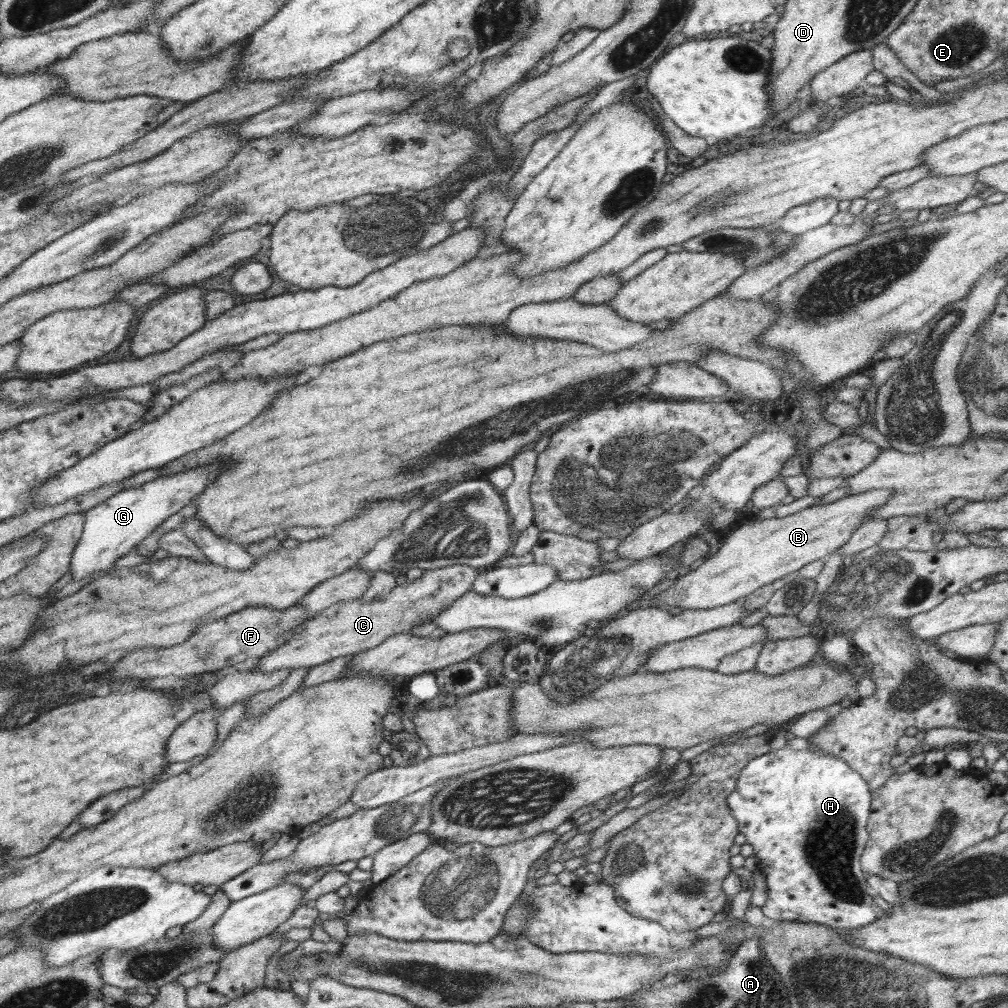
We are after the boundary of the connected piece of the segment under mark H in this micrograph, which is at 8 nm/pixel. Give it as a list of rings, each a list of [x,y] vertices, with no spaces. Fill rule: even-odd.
[[[786,747],[780,748],[776,752],[758,756],[756,759],[746,763],[746,766],[740,771],[736,786],[730,796],[728,796],[727,801],[732,816],[738,822],[739,833],[744,834],[747,843],[753,846],[753,855],[759,860],[758,869],[765,875],[768,897],[761,909],[764,916],[767,917],[767,921],[818,923],[832,930],[846,930],[872,924],[880,917],[880,912],[877,910],[872,898],[872,891],[867,883],[867,876],[860,864],[862,850],[865,849],[864,846],[866,846],[869,839],[867,826],[872,810],[871,791],[868,789],[867,781],[855,770],[852,770],[849,764],[846,764],[842,759],[834,757],[834,755],[828,755],[828,753],[822,753],[822,751],[816,751],[816,749],[811,750],[808,748],[794,751]]]

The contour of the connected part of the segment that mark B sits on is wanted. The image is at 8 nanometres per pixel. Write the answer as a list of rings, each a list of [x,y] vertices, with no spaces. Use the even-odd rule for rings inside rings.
[[[872,489],[860,494],[846,495],[846,497],[832,503],[812,505],[783,518],[756,518],[749,523],[743,524],[737,530],[734,530],[732,534],[729,534],[728,538],[722,537],[722,547],[715,554],[707,556],[694,567],[682,571],[680,575],[674,578],[673,585],[670,585],[666,591],[656,593],[651,607],[664,609],[658,606],[659,602],[662,601],[668,606],[677,606],[683,610],[706,610],[744,599],[757,588],[784,578],[787,574],[799,571],[809,562],[824,559],[827,555],[836,551],[837,548],[844,546],[850,540],[852,533],[863,522],[870,519],[871,514],[881,504],[886,504],[892,498],[891,494],[893,492],[888,489]]]

